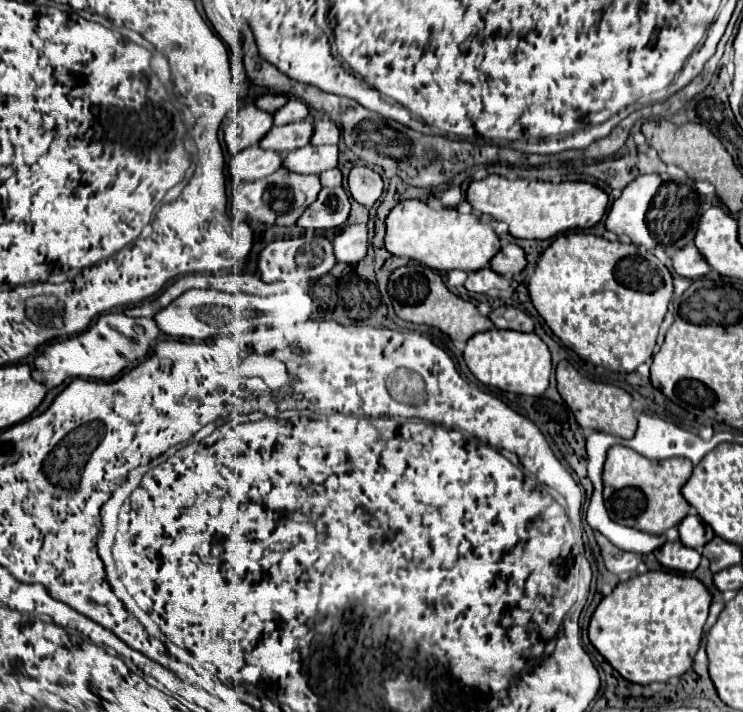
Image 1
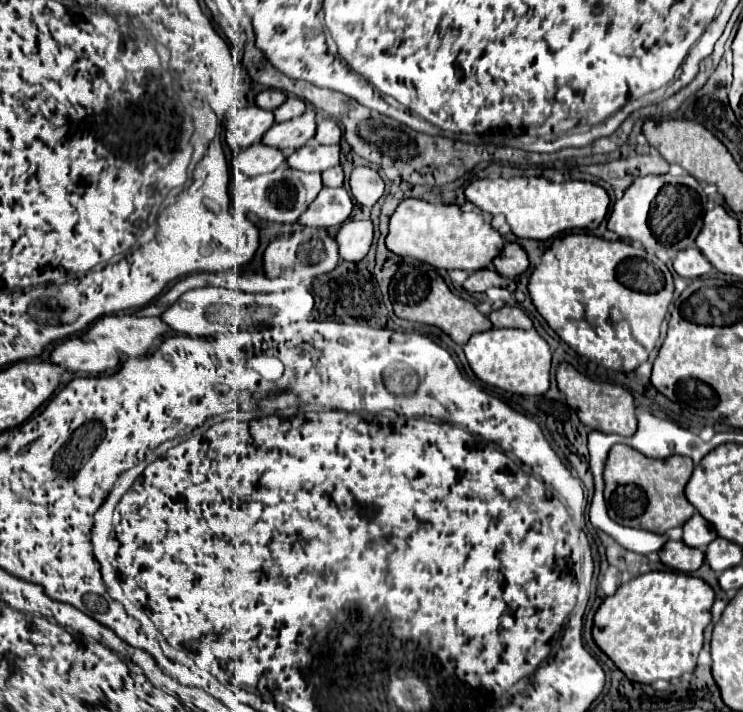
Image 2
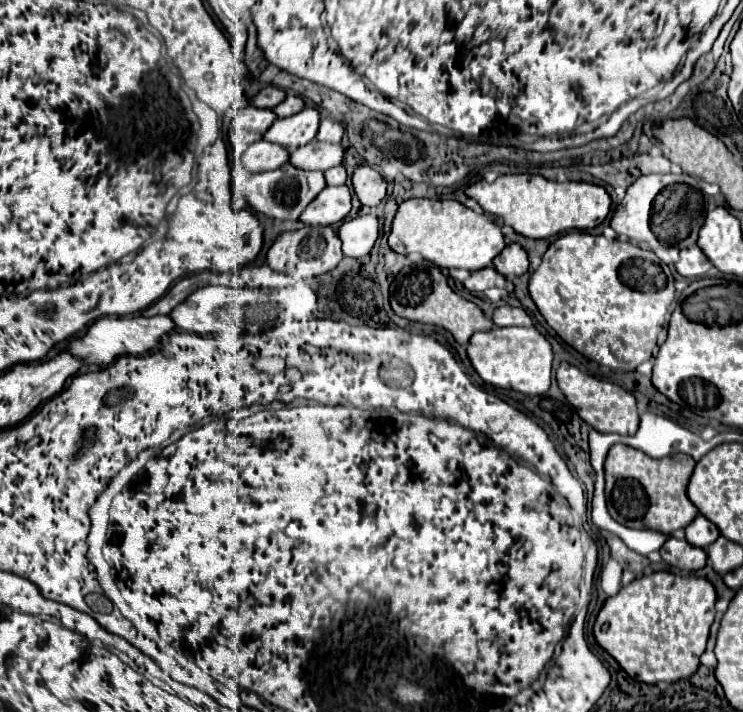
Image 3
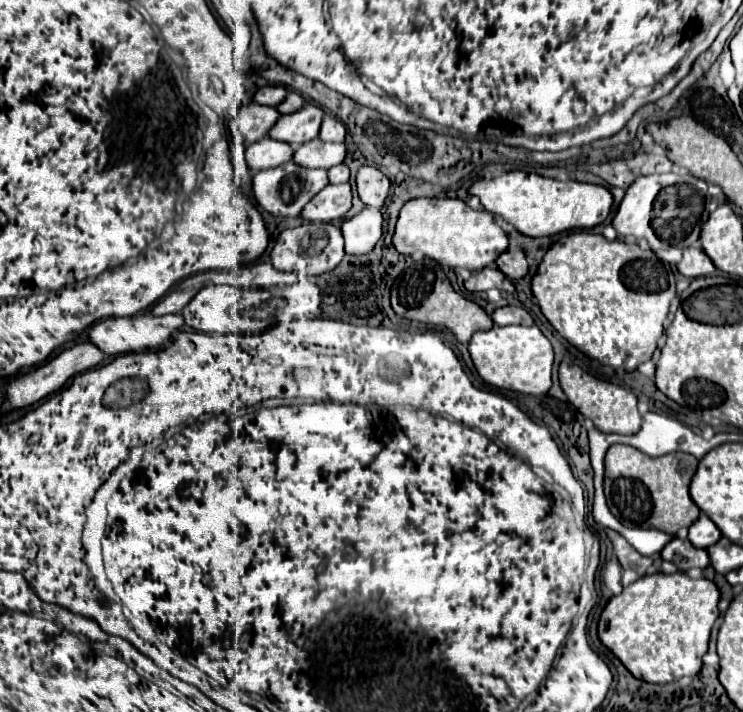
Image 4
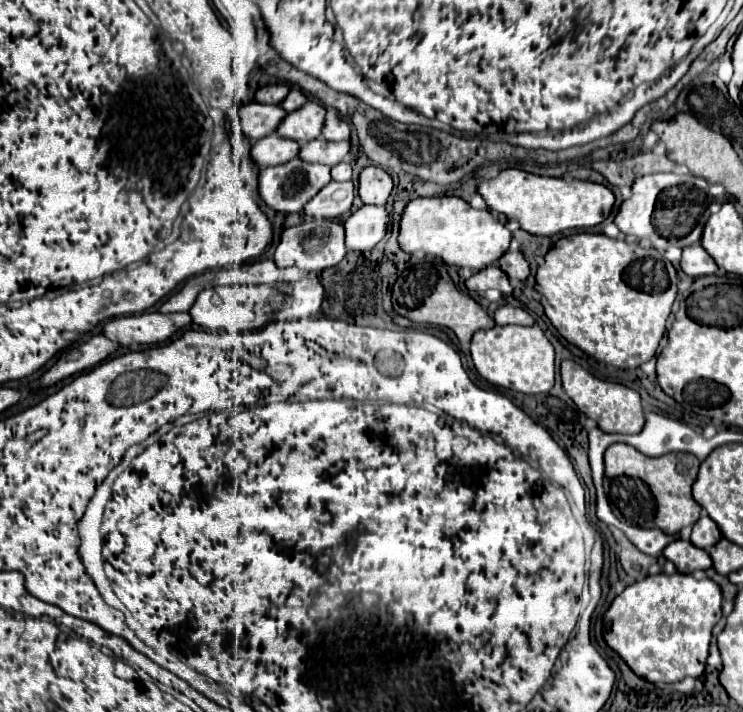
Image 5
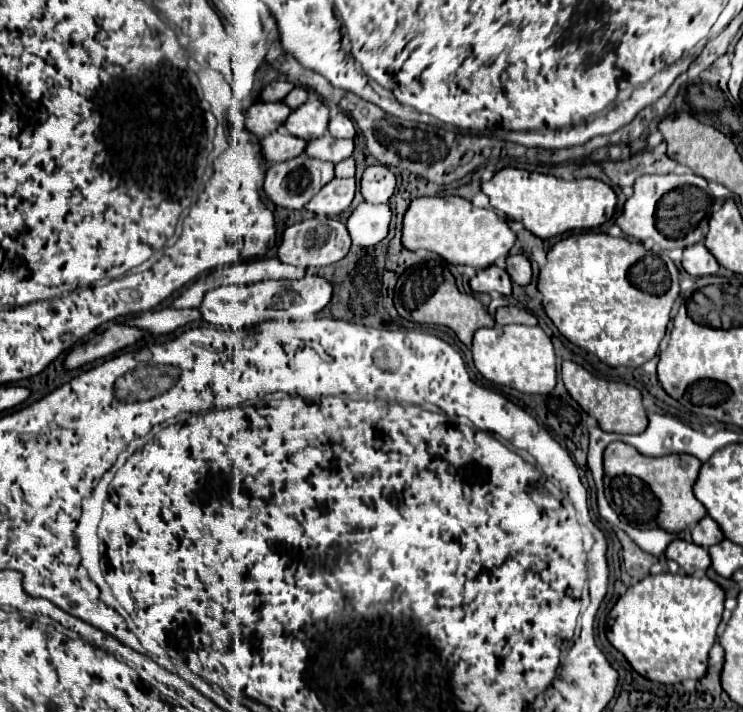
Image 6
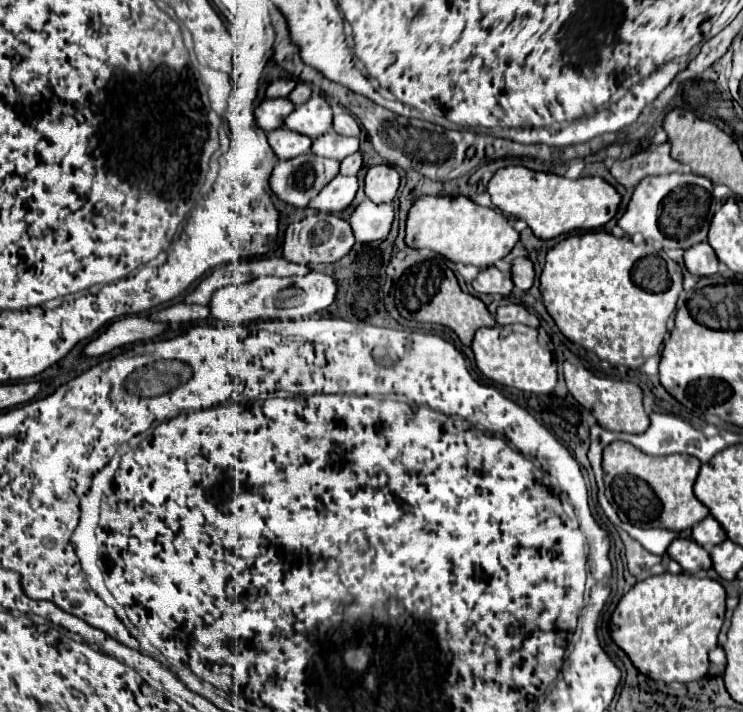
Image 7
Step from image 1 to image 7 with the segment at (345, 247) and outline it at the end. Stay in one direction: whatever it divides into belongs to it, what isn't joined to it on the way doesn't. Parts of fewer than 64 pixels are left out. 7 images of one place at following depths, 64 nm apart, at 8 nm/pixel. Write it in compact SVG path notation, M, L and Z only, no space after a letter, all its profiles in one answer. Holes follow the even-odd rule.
M372 200L360 202L350 216L350 224L358 242L374 242L388 236L394 220L392 204L376 204Z

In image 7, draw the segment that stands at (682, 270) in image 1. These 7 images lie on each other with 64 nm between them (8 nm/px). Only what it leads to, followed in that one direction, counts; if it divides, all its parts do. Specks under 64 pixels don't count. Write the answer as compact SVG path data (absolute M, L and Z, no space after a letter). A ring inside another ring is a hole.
M700 242L684 252L684 264L694 276L714 276L718 272L718 258L708 242Z

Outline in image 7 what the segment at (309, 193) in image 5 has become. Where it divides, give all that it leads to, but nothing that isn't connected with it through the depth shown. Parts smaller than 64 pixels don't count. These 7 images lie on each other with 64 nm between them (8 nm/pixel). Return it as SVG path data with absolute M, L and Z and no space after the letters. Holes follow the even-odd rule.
M308 152L278 162L270 176L270 188L286 204L304 208L338 172L338 160L320 158Z

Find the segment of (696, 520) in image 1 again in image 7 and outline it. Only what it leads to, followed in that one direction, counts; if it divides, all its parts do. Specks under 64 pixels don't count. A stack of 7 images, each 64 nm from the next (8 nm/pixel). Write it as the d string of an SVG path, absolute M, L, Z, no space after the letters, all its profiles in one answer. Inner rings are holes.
M712 516L704 518L702 522L698 522L694 528L692 528L692 536L694 540L704 546L706 550L710 550L712 546L716 544L722 544L726 540L726 532L724 528L720 526L720 522L716 522Z

